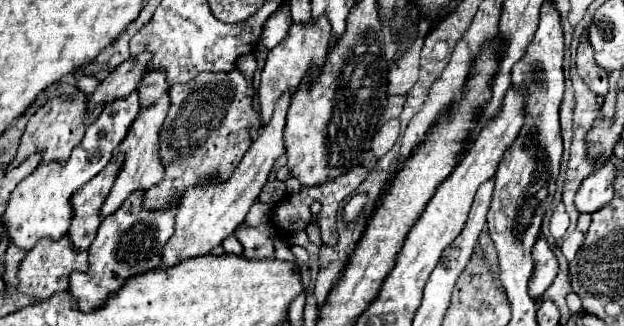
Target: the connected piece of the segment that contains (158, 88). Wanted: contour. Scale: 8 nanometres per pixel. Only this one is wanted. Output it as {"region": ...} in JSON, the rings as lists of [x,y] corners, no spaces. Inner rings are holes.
{"region":[[[152,71],[142,79],[142,83],[138,87],[140,113],[138,113],[136,121],[132,123],[126,139],[118,145],[118,151],[124,153],[124,163],[122,163],[122,169],[120,169],[116,181],[114,181],[112,191],[108,193],[108,197],[102,205],[100,219],[106,219],[108,215],[112,215],[128,199],[128,195],[132,195],[136,191],[148,191],[150,187],[158,185],[164,179],[164,169],[162,169],[160,157],[158,157],[158,135],[160,135],[162,121],[166,117],[166,111],[170,107],[170,99],[168,99],[166,91],[168,91],[168,85],[166,85],[162,71]]]}

